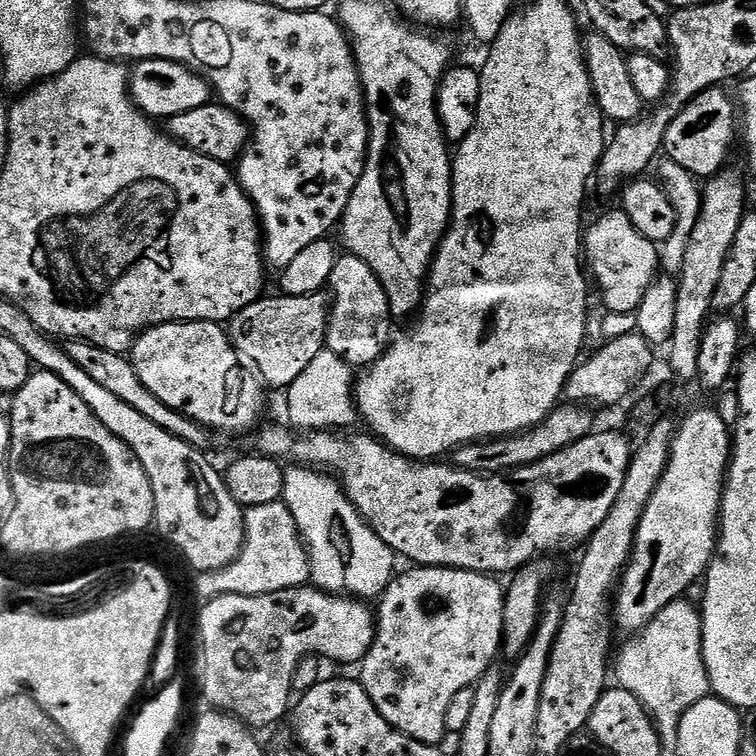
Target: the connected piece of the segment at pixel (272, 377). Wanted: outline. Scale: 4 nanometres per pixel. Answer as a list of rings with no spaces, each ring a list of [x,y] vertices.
[[[316,292],[313,296],[275,295],[265,295],[243,308],[232,317],[226,331],[241,361],[251,365],[255,375],[269,389],[287,390],[294,378],[310,366],[310,361],[325,351],[330,300],[324,292]]]

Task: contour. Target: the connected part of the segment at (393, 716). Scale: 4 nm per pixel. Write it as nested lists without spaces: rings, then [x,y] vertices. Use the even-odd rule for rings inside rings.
[[[412,566],[409,569],[393,578],[379,597],[376,637],[364,655],[358,679],[388,724],[418,742],[439,745],[446,736],[446,709],[454,702],[454,694],[479,684],[484,671],[497,663],[496,655],[501,655],[505,589],[502,584],[500,588],[496,581],[499,579],[465,568]]]

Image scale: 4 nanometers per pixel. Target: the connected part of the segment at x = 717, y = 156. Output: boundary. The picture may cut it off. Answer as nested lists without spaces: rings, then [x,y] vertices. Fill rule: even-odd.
[[[717,86],[707,88],[702,94],[695,96],[681,110],[672,122],[669,129],[665,132],[663,155],[672,160],[682,170],[686,170],[691,176],[697,178],[712,178],[717,175],[716,172],[728,160],[728,151],[732,148],[732,143],[736,140],[736,108],[728,101],[728,96],[724,93],[723,87]]]

